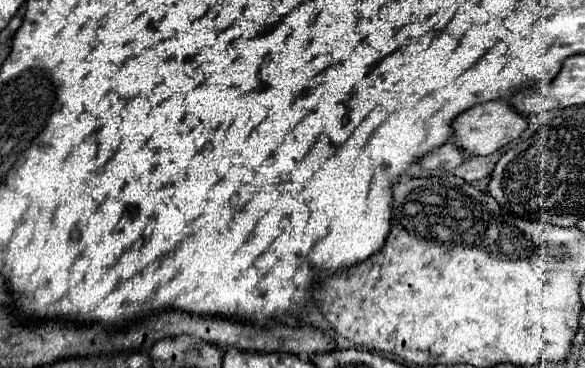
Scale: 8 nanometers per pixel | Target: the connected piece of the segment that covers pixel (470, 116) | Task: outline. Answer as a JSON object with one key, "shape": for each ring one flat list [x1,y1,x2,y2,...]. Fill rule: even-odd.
{"shape":[[494,100,494,102,472,106,472,108,464,110,458,118,454,118,454,122,452,122,454,138,452,138,452,142,460,150,464,150,472,156,488,156,488,154,504,148,512,140,520,138,520,134,526,130,526,126,528,126,526,118,522,114,518,114,510,104,506,104,504,100]]}

